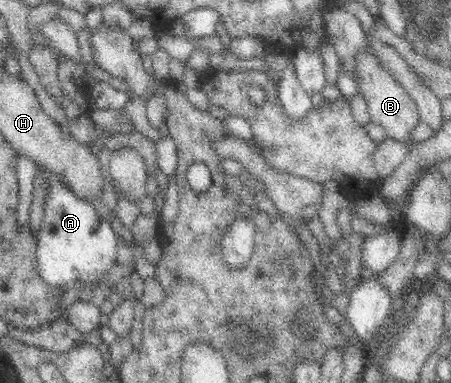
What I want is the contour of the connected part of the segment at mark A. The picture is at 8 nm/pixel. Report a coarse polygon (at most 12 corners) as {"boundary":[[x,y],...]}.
{"boundary":[[53,173],[37,269],[65,290],[116,263],[117,234]]}

